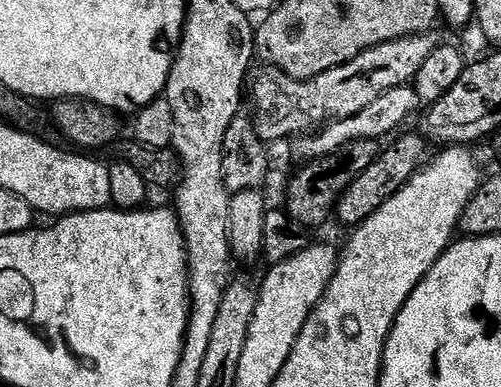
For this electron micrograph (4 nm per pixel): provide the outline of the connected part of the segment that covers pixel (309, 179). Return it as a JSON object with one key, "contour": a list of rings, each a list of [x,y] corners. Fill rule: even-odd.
{"contour":[[[365,142],[352,143],[347,150],[337,151],[332,156],[310,163],[302,172],[294,171],[288,177],[289,185],[285,188],[284,211],[289,213],[294,224],[309,226],[308,224],[321,224],[334,211],[335,205],[342,192],[349,187],[349,183],[367,166],[373,163],[375,152],[368,148]]]}

